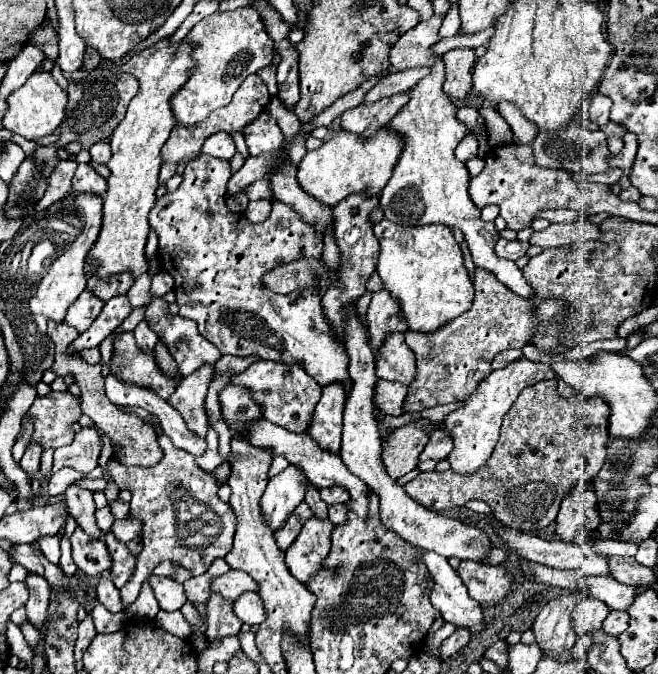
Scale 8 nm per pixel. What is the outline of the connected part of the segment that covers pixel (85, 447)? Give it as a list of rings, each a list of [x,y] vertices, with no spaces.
[[[82,427],[78,433],[74,433],[74,441],[70,445],[58,447],[54,451],[54,469],[58,471],[62,467],[74,467],[76,471],[88,473],[98,465],[102,451],[102,439],[94,427]]]

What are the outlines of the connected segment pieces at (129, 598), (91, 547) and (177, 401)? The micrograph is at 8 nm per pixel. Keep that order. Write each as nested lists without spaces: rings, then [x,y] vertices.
[[[166,435],[158,437],[164,459],[154,467],[128,467],[108,461],[110,477],[120,489],[132,493],[130,515],[142,521],[142,551],[136,557],[136,567],[128,583],[120,589],[122,603],[128,607],[138,597],[142,583],[152,575],[154,567],[164,561],[178,561],[190,569],[192,575],[202,575],[216,557],[224,557],[232,549],[236,515],[228,503],[218,499],[218,483],[214,477],[196,467],[194,457],[176,449]]]
[[[76,527],[70,541],[72,541],[72,559],[78,569],[82,569],[90,577],[110,571],[112,559],[104,539],[94,539],[86,535],[80,527]]]
[[[204,365],[192,375],[184,377],[178,385],[176,393],[168,399],[168,403],[178,409],[190,431],[194,431],[198,437],[206,437],[208,433],[208,417],[204,411],[204,399],[208,391],[208,383],[212,381],[212,365]]]

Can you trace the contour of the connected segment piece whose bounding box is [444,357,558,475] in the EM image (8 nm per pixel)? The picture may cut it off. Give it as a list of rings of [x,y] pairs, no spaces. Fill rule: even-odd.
[[[520,357],[514,363],[508,363],[504,369],[492,371],[478,385],[478,389],[464,401],[464,405],[458,407],[456,411],[452,411],[444,419],[446,431],[454,437],[454,449],[448,455],[452,471],[462,473],[462,475],[470,475],[472,471],[478,471],[478,467],[482,467],[486,463],[486,459],[490,459],[490,455],[494,451],[504,413],[512,407],[512,403],[516,401],[516,397],[520,395],[520,391],[524,387],[530,387],[530,385],[540,383],[544,379],[558,379],[558,375],[554,375],[550,365],[534,363],[534,361],[526,359],[526,357]]]

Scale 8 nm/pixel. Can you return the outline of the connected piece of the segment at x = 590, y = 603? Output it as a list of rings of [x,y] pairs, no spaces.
[[[584,599],[572,617],[572,625],[574,631],[578,635],[584,635],[588,631],[594,631],[598,627],[602,627],[602,621],[606,619],[606,615],[610,613],[610,609],[606,607],[606,603],[602,603],[600,599]]]

